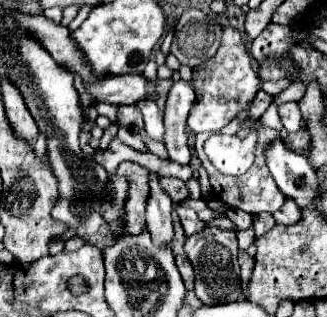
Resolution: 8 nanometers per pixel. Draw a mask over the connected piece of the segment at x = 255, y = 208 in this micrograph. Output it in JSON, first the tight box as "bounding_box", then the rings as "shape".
{"bounding_box":[195,120,285,216],"shape":[[[253,120],[253,122],[249,124],[249,130],[257,134],[257,156],[255,156],[253,166],[249,168],[249,172],[245,172],[245,174],[241,174],[241,176],[219,174],[215,166],[209,164],[209,160],[207,160],[207,156],[205,156],[204,152],[204,143],[210,136],[209,133],[203,132],[196,135],[195,148],[198,157],[201,158],[201,162],[203,162],[203,168],[209,172],[211,186],[213,186],[213,194],[215,194],[217,198],[221,198],[229,208],[239,208],[239,210],[245,210],[245,212],[249,212],[249,214],[253,214],[253,216],[259,214],[259,212],[271,212],[271,214],[273,214],[275,210],[281,208],[285,196],[283,196],[283,192],[277,188],[277,184],[273,184],[273,176],[269,176],[269,170],[265,168],[263,150],[265,150],[265,140],[273,140],[273,136],[279,138],[279,132],[277,132],[277,130],[271,130],[271,128],[259,126],[259,120]]]}

